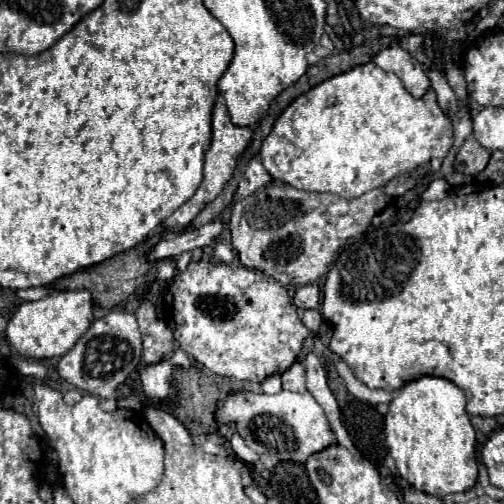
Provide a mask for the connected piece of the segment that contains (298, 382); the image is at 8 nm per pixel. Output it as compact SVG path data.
M295 362L287 372L281 374L283 388L291 392L301 392L305 390L305 366L301 362Z

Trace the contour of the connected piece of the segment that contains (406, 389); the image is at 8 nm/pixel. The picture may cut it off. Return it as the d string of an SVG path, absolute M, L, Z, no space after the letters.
M423 376L403 386L389 404L385 436L401 478L407 480L413 490L443 498L475 486L476 432L465 412L465 394L453 382Z

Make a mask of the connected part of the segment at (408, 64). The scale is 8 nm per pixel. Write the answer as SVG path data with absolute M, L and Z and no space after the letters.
M389 46L387 50L381 50L373 62L385 72L393 72L415 98L423 98L431 88L431 80L427 78L423 66L401 46Z

